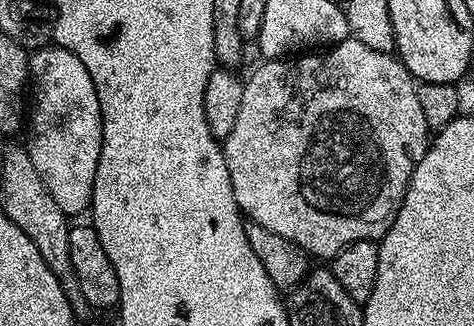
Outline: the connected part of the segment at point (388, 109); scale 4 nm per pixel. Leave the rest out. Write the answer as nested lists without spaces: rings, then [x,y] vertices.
[[[347,38],[341,40],[325,50],[319,51],[317,54],[298,54],[293,58],[279,58],[277,60],[266,60],[257,65],[251,71],[250,77],[245,77],[242,89],[244,90],[244,98],[240,101],[240,114],[236,114],[236,126],[232,126],[232,134],[228,134],[228,138],[222,144],[222,153],[224,154],[224,162],[228,166],[228,178],[232,182],[232,194],[238,203],[238,209],[242,211],[243,217],[249,223],[264,226],[264,230],[272,230],[272,234],[280,234],[280,238],[288,238],[288,242],[296,242],[296,246],[300,246],[311,257],[326,256],[332,258],[340,250],[344,250],[344,246],[348,246],[352,242],[360,242],[361,240],[373,240],[375,242],[381,240],[382,235],[392,226],[392,222],[396,218],[396,214],[400,210],[400,206],[404,202],[404,194],[410,185],[412,174],[416,170],[416,166],[420,162],[420,158],[424,158],[427,148],[432,143],[432,129],[428,126],[428,122],[424,122],[424,113],[420,107],[420,98],[418,97],[418,84],[416,83],[410,71],[402,65],[402,61],[397,55],[381,52],[380,50],[371,50],[370,47],[364,46],[364,42]]]

